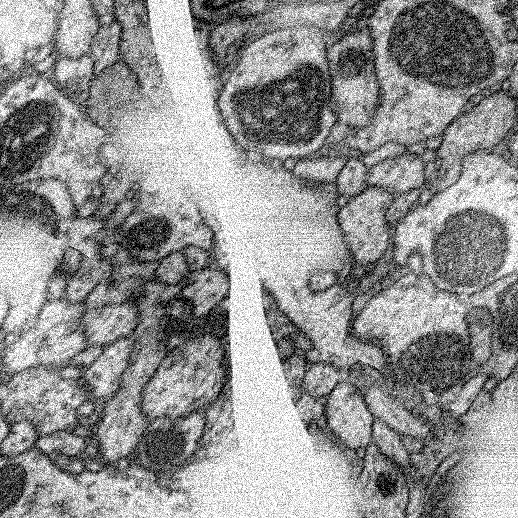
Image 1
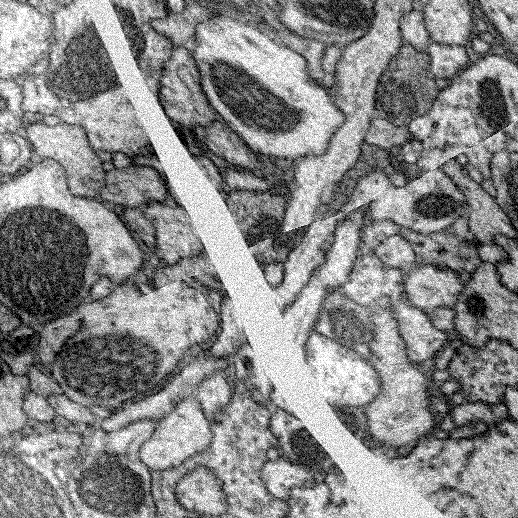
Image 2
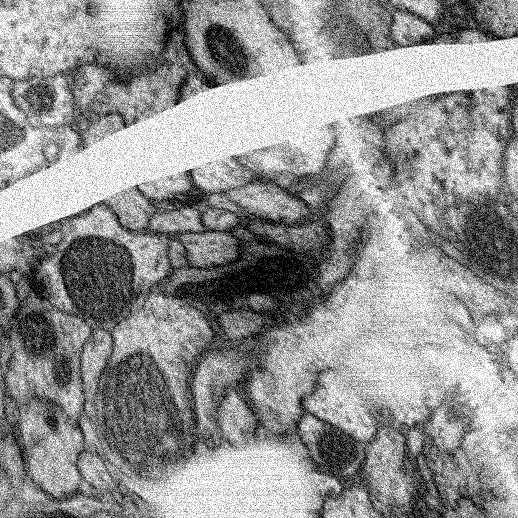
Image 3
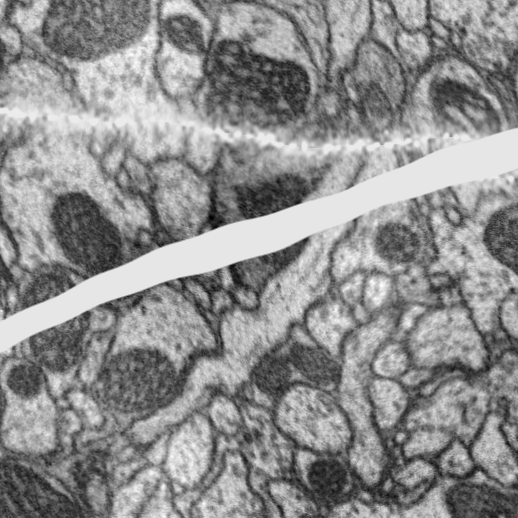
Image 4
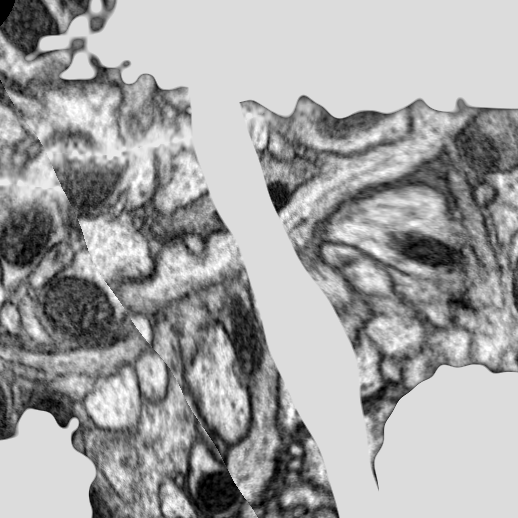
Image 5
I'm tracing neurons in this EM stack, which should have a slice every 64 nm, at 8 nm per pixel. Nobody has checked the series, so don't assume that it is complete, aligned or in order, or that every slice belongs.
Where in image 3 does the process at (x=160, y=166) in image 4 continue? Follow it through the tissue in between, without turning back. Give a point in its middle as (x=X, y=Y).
(x=212, y=246)

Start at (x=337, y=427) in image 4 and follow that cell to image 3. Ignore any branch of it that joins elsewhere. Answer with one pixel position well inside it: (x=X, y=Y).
(x=339, y=405)

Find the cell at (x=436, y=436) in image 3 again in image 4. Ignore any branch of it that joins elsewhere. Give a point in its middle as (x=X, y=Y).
(x=444, y=336)

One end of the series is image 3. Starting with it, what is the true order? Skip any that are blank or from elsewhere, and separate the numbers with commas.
3, 2, 5, 1, 4

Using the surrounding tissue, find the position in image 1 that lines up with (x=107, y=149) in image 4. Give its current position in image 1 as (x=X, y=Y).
(x=440, y=177)

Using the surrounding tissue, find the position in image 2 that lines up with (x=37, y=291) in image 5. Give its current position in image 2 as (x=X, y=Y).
(x=51, y=368)

